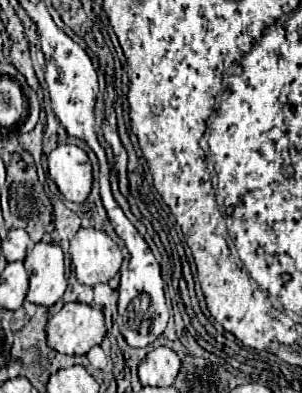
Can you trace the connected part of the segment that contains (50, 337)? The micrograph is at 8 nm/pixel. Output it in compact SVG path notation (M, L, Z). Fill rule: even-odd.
M65 303L47 323L47 345L65 355L85 355L103 337L103 313L87 303Z

